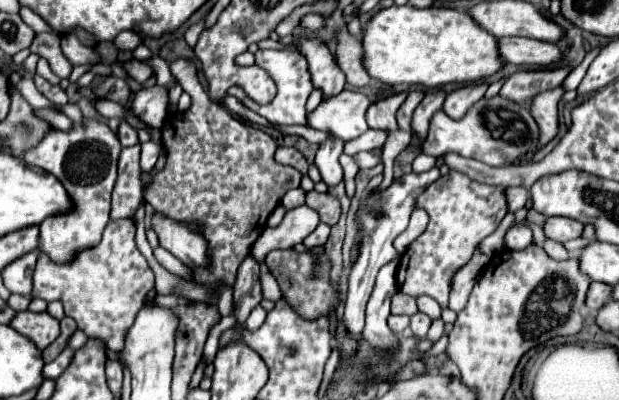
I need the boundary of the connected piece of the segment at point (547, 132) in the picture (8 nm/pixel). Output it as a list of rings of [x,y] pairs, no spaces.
[[[558,85],[550,91],[542,91],[532,99],[530,113],[540,127],[540,139],[536,151],[540,151],[546,143],[550,143],[558,133],[558,101],[564,95],[564,87]]]

